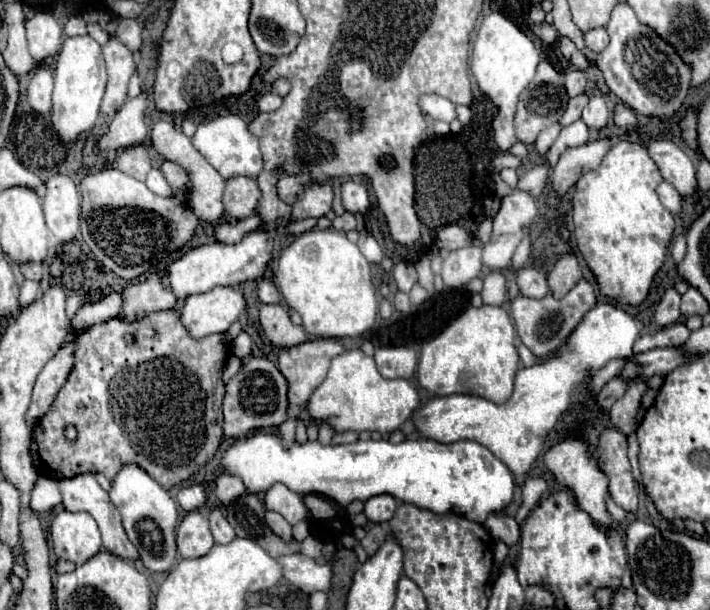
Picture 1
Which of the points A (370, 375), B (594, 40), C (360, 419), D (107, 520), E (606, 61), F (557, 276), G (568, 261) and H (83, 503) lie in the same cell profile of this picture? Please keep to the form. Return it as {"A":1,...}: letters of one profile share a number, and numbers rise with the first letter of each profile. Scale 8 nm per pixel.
{"A":1,"B":2,"C":1,"D":3,"E":4,"F":5,"G":5,"H":3}

